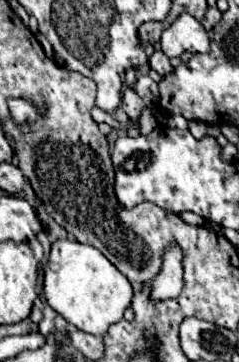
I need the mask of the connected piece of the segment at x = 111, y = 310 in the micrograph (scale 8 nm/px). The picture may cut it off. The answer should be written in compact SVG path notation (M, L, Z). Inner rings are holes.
M63 239L63 241L55 241L51 247L51 255L49 255L47 269L45 269L45 297L47 297L47 303L63 319L75 325L79 331L91 333L95 337L103 337L113 323L119 323L123 319L125 309L131 305L133 289L127 277L121 275L117 267L99 249L95 249L93 245L83 245L75 239Z

